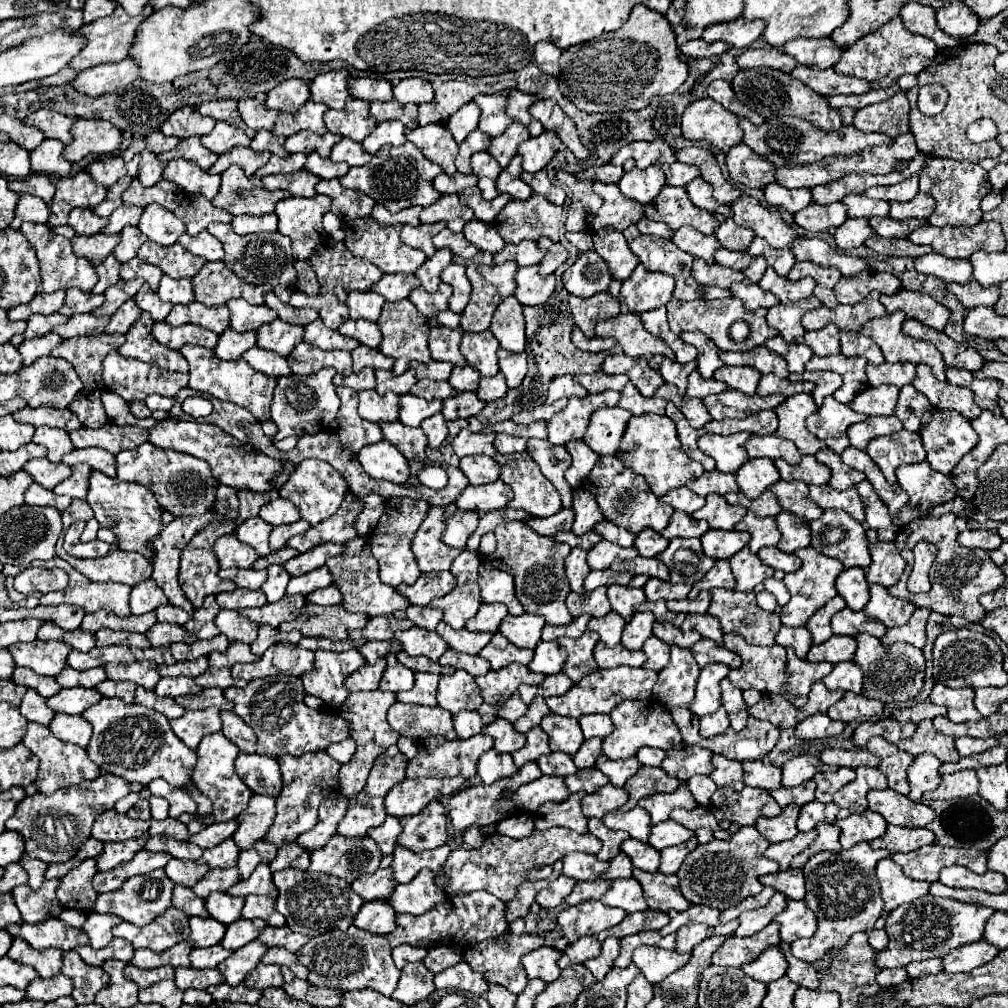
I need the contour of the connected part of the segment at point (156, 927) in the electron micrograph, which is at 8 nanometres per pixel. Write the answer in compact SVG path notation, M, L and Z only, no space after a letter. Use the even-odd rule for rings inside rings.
M170 907L162 915L158 915L154 919L154 923L150 923L146 927L134 927L124 921L124 923L116 925L112 929L112 933L114 933L114 937L122 937L128 943L132 943L134 949L146 947L146 949L160 953L160 951L170 949L176 943L186 941L190 927L188 927L188 917L182 911Z

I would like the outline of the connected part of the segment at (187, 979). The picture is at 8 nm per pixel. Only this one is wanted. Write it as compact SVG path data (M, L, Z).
M176 967L176 977L174 977L178 989L206 989L210 985L220 985L222 975L216 969L190 969L190 967Z

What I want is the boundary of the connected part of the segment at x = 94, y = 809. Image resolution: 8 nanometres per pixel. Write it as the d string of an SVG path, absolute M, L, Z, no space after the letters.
M102 773L94 781L82 781L78 785L64 787L56 793L48 795L32 795L24 797L14 815L6 821L6 829L16 831L24 837L26 841L26 853L34 859L40 859L44 863L58 863L58 861L68 861L76 855L78 847L90 837L90 829L94 819L102 813L114 807L114 803L128 795L130 791L140 791L142 785L138 783L128 783L122 777Z

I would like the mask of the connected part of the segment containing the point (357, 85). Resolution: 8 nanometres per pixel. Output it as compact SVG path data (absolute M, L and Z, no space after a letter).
M372 77L350 79L350 95L362 101L390 101L392 85L384 79L372 79Z

